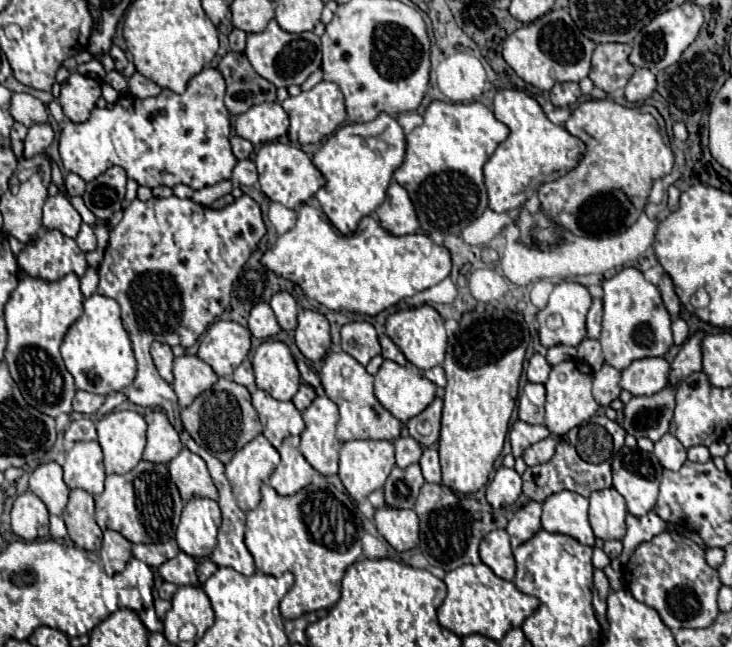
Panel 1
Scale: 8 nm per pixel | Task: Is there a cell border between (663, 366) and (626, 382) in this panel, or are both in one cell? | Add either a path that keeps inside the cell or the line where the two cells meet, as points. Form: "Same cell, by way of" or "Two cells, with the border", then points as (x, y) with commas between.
Same cell, by way of (642, 364)

